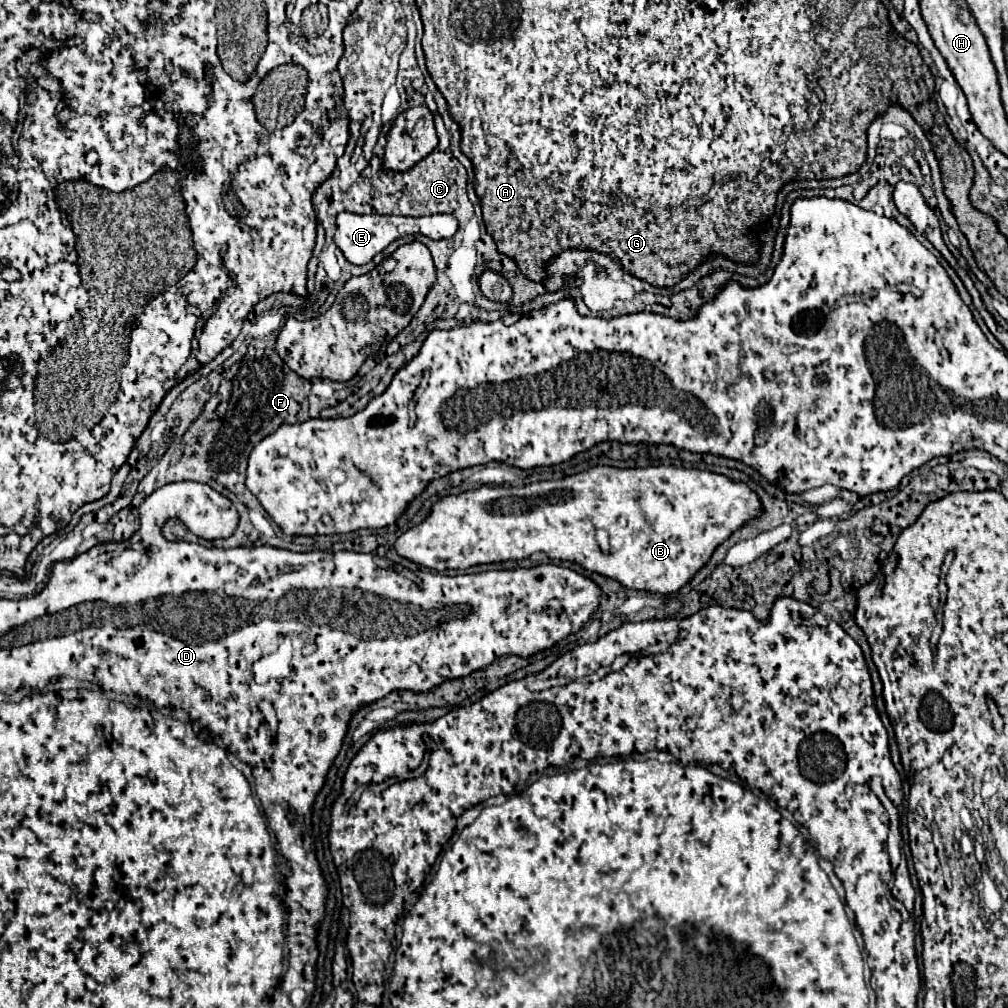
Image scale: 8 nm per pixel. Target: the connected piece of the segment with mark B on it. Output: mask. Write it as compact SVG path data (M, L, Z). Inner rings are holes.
M597 465L559 481L539 481L525 487L485 485L475 491L445 497L431 509L421 525L397 539L395 549L401 557L435 571L463 571L475 565L521 561L535 551L543 551L549 559L579 563L587 571L619 581L623 587L667 595L689 583L689 579L709 561L715 547L751 517L757 517L759 509L759 497L745 483L735 483L725 475L673 465L645 469ZM597 529L607 529L611 535L613 545L609 555L603 555L595 541Z

